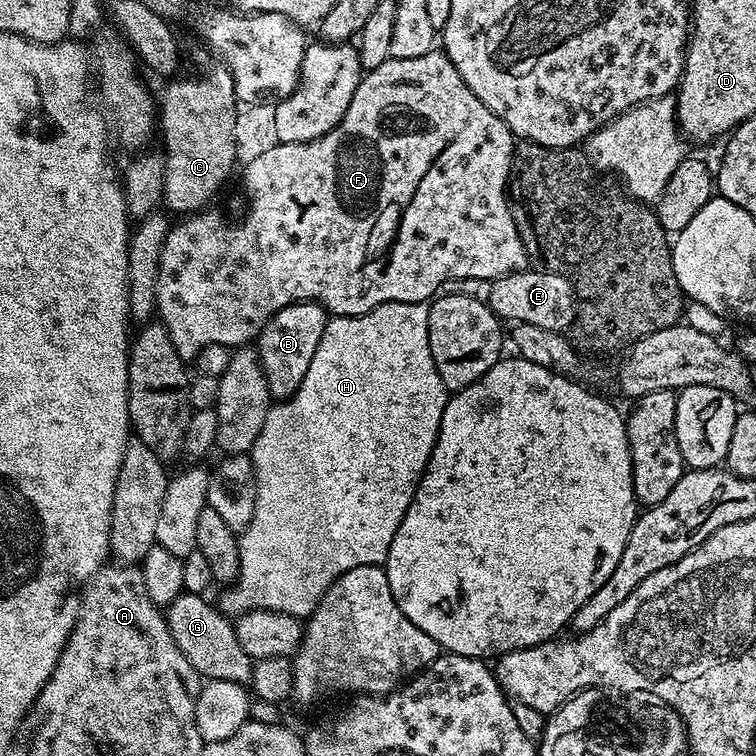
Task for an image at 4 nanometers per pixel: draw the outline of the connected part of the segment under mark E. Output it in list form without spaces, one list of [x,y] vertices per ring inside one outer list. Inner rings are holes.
[[[539,270],[532,272],[512,272],[509,276],[500,276],[491,281],[492,288],[486,295],[486,303],[501,321],[515,322],[516,324],[529,324],[530,326],[542,326],[542,330],[563,333],[564,328],[573,327],[578,316],[578,301],[576,293],[572,290],[572,284],[560,275],[559,272],[551,270]]]

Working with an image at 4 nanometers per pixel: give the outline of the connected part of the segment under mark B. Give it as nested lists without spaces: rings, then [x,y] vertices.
[[[301,300],[299,304],[278,310],[270,322],[266,322],[258,337],[258,351],[268,395],[273,401],[288,400],[298,386],[302,386],[302,378],[306,378],[306,369],[310,367],[310,358],[314,358],[314,350],[318,350],[318,342],[322,342],[322,330],[326,330],[329,319],[329,313],[322,305]]]

